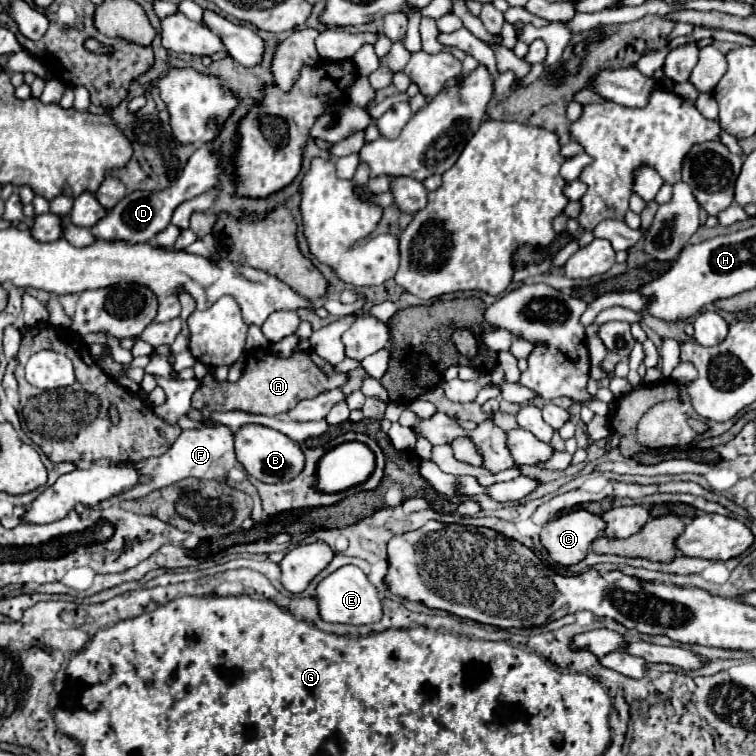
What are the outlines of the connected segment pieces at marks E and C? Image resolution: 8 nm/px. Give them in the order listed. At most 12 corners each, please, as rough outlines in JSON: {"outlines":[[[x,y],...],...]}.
{"outlines":[[[343,566],[315,590],[325,622],[373,624],[377,588],[357,566]],[[581,508],[545,524],[541,544],[557,564],[587,556],[603,518]]]}

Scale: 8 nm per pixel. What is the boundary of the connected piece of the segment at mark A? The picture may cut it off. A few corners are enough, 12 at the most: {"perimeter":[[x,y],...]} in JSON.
{"perimeter":[[251,350],[237,382],[211,374],[191,406],[275,416],[347,382],[315,352]]}

